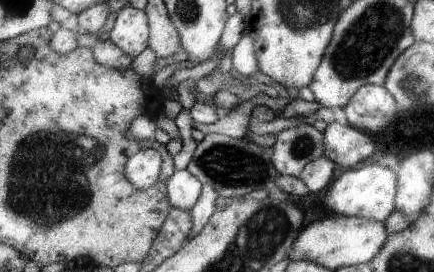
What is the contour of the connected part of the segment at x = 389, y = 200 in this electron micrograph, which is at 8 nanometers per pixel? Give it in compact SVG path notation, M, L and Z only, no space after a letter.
M367 162L350 168L348 171L338 175L327 188L326 199L324 199L326 207L324 209L328 210L331 213L330 215L358 216L385 222L396 211L398 176L396 171L392 171L388 167L382 167L382 165L378 165L377 163Z

